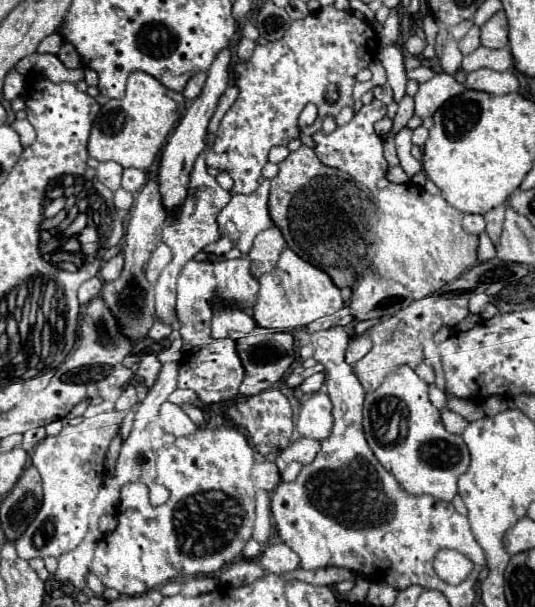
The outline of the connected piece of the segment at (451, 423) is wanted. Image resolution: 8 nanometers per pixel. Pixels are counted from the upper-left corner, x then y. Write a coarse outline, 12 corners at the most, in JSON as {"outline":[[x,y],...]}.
{"outline":[[448,408],[440,410],[442,424],[452,434],[462,434],[468,422]]}

